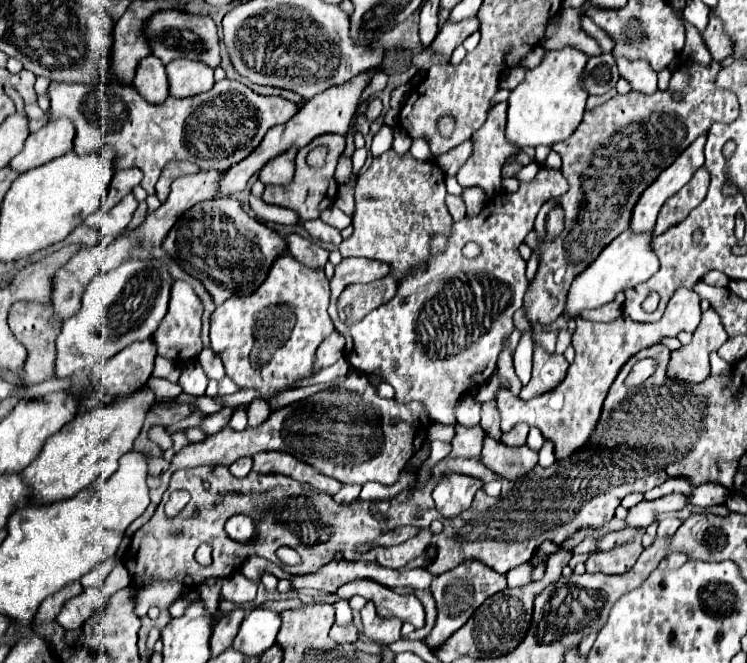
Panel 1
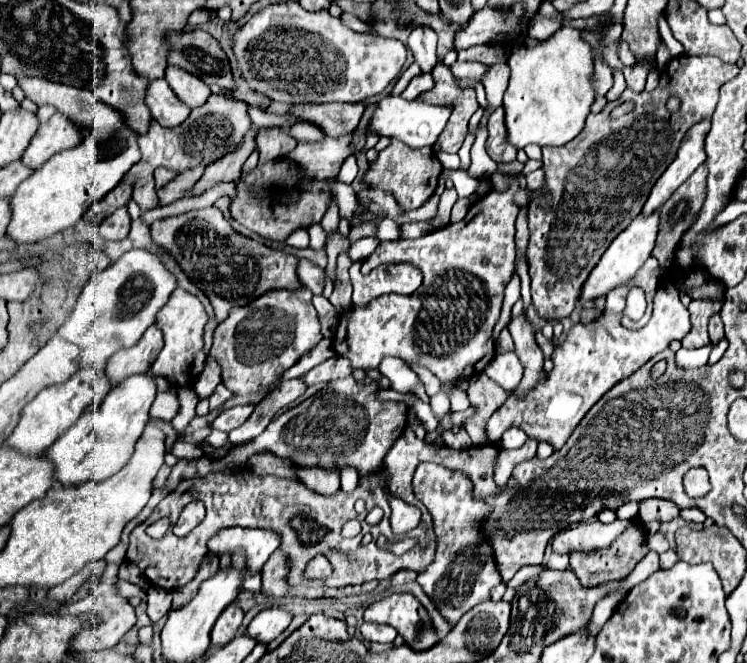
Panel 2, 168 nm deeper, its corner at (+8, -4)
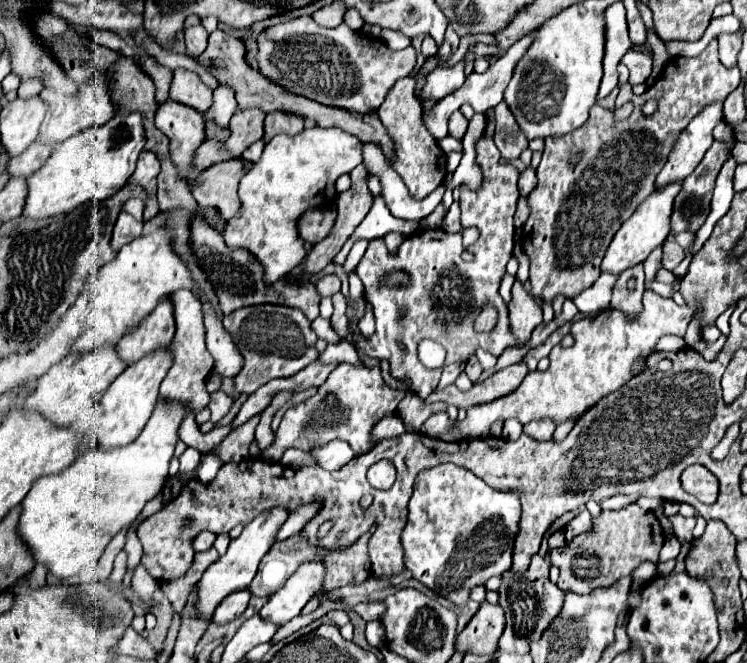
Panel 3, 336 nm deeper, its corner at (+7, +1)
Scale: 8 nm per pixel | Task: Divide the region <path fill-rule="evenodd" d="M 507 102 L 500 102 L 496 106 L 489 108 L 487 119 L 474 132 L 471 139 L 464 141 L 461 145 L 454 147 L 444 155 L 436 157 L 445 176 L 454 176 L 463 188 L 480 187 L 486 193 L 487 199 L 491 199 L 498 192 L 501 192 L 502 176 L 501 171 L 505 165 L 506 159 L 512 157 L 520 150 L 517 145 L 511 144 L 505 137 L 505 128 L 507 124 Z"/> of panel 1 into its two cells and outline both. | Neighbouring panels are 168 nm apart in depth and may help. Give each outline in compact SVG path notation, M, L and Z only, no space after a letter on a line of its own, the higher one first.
M500 102L496 106L489 108L487 119L478 129L474 132L471 140L473 140L473 153L468 161L460 167L455 173L458 183L463 188L480 187L486 193L487 199L491 199L498 192L501 192L502 176L501 171L505 165L506 159L512 157L520 150L517 145L511 144L505 137L505 128L507 124L507 102Z
M468 139L448 151L444 155L439 155L436 157L437 165L439 165L442 172L445 173L445 176L454 176L455 173L468 161L468 158L471 157L473 153L473 140Z

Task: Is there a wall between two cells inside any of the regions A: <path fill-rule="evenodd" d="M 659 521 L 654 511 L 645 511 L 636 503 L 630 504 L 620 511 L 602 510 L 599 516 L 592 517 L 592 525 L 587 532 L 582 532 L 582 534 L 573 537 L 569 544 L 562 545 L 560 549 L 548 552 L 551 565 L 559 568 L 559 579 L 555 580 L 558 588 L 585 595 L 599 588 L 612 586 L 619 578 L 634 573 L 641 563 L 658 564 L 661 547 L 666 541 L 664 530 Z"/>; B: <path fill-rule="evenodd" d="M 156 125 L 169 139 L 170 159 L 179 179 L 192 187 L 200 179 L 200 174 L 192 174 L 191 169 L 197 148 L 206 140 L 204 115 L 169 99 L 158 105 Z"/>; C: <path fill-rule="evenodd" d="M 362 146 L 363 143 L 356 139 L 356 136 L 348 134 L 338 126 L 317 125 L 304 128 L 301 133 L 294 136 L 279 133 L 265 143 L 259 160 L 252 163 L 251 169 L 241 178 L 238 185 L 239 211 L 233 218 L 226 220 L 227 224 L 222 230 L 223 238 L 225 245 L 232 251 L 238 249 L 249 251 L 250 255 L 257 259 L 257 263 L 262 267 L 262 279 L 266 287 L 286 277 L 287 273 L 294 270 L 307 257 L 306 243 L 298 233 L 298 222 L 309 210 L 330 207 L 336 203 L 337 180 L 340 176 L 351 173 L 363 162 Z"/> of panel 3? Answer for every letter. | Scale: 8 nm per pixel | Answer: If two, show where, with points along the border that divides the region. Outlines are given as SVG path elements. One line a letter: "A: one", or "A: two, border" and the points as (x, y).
A: one
B: one
C: one

